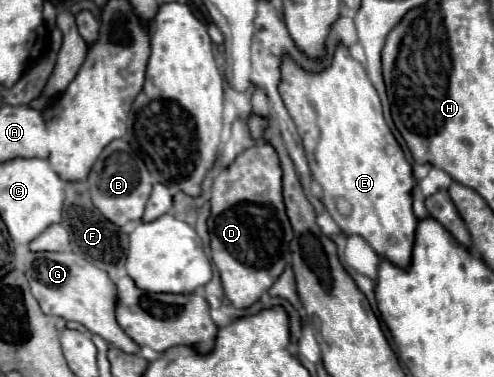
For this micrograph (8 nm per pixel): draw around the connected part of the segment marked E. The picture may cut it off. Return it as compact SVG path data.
M337 45L331 67L321 73L305 71L289 55L283 55L279 95L297 125L313 179L323 187L323 205L329 211L329 216L317 218L323 234L331 236L343 232L345 235L361 235L379 257L389 259L397 267L407 267L411 261L417 227L417 217L413 215L411 201L411 189L415 185L415 179L411 173L411 165L401 151L401 145L395 141L391 129L383 119L379 95L369 83L365 67L349 55L345 45Z

